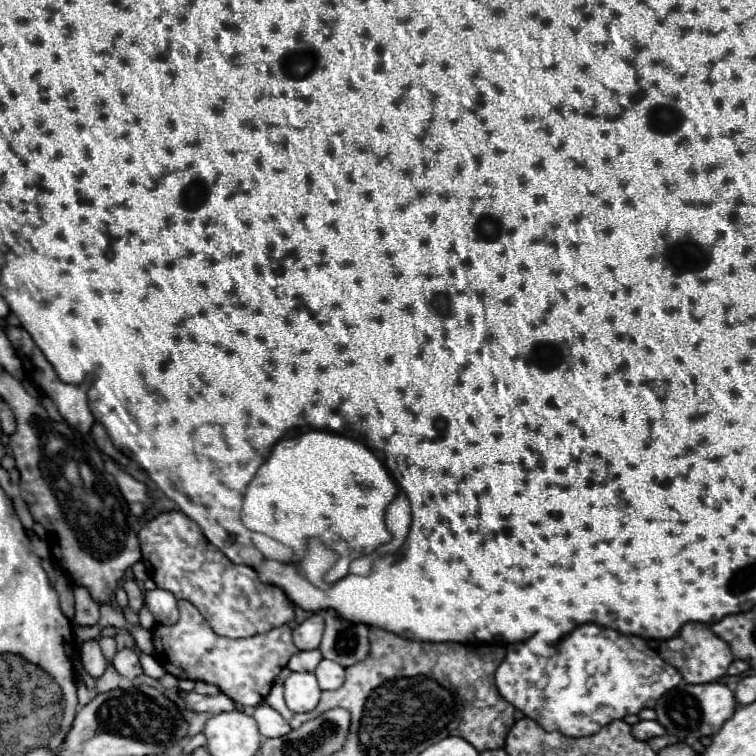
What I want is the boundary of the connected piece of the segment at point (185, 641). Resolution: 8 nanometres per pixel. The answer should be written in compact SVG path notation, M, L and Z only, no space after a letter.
M179 600L179 612L181 618L177 624L173 626L157 624L153 628L157 662L177 678L203 680L219 686L221 692L229 696L235 704L259 706L269 694L281 668L285 668L289 658L299 652L291 640L289 626L273 628L269 634L231 640L231 638L217 636L191 602Z

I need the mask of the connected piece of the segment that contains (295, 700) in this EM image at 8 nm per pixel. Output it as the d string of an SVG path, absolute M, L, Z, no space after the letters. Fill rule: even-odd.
M291 672L291 676L283 682L285 688L285 704L293 712L309 712L317 706L321 688L317 684L315 674L311 672Z

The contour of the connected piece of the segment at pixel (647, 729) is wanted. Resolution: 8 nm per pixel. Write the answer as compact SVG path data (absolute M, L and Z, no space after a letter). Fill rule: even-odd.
M637 722L631 726L631 734L637 738L637 740L649 740L653 736L663 736L665 734L665 728L661 728L661 724L657 722Z

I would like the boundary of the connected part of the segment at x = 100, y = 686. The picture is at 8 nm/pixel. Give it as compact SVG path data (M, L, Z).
M109 664L107 670L105 670L105 674L95 680L95 692L109 692L109 690L115 690L115 688L119 686L119 680L121 680L119 672Z

